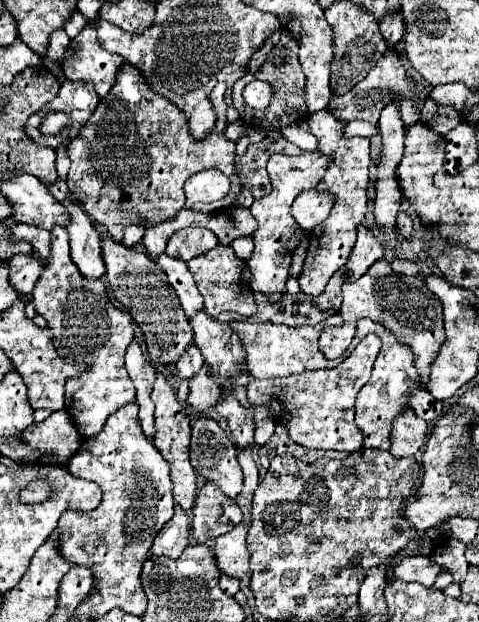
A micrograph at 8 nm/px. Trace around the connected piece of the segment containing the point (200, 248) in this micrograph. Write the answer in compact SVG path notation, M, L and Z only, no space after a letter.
M185 228L181 232L175 232L169 240L167 246L167 254L175 256L183 262L193 260L195 256L207 254L209 250L213 250L217 246L217 236L211 230L205 228Z

